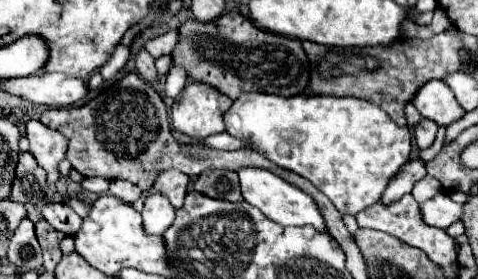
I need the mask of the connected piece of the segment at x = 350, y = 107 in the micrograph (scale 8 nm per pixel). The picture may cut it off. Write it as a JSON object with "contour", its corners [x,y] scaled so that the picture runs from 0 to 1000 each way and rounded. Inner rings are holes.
{"contour":[[[515,330],[498,358],[490,358],[481,394],[473,401],[469,437],[477,480],[519,502],[527,538],[552,552],[582,595],[644,638],[674,695],[682,695],[695,717],[695,731],[703,738],[703,753],[711,753],[711,767],[736,767],[736,774],[745,774],[749,760],[795,717],[812,652],[824,638],[837,595],[854,581],[862,538],[858,459],[837,459],[791,380],[736,344],[707,351],[707,344],[623,337],[607,351],[586,351],[569,337]]]}

